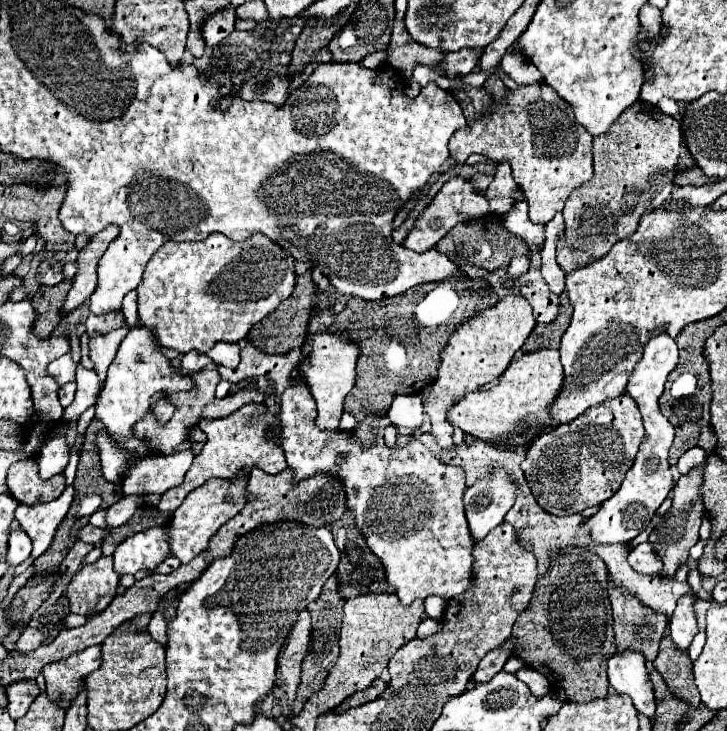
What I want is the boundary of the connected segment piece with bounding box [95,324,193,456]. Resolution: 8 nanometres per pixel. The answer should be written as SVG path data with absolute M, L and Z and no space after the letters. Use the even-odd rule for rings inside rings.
M137 324L123 338L123 342L117 350L117 358L113 360L113 364L107 370L105 388L97 398L95 418L99 418L107 426L113 440L123 450L135 452L137 456L145 456L149 452L147 444L133 434L133 424L149 412L149 408L151 408L149 404L151 404L153 394L157 394L157 392L163 392L163 394L185 392L191 388L193 388L191 378L185 376L183 372L175 370L171 366L171 360L161 352L161 346L157 342L155 332L143 324Z

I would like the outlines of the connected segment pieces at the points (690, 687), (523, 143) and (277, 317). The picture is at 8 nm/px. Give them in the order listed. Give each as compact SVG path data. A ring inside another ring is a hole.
M663 636L657 658L653 660L655 668L661 672L663 680L669 684L669 690L689 704L701 704L697 686L693 682L693 664L687 650L679 650L669 636Z
M535 82L517 86L517 90L507 90L501 102L491 102L491 110L487 110L481 118L469 122L465 130L457 130L449 140L449 154L457 164L465 164L471 154L485 154L497 162L509 160L513 178L525 192L525 200L529 204L529 220L535 224L547 224L559 210L563 210L569 194L583 182L591 180L591 140L593 136L575 120L571 104L565 102L549 84Z
M307 270L305 274L297 276L297 284L293 294L283 300L277 310L269 316L265 316L265 320L261 320L261 324L255 324L253 332L249 332L249 342L253 342L257 348L263 348L265 352L271 354L287 354L295 348L301 348L305 344L307 338L307 326L309 326L309 318L313 312L313 292L315 292L315 284L311 278L311 270Z

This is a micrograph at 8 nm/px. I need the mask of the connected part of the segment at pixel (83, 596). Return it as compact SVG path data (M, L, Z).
M101 556L97 562L81 566L81 570L67 584L65 598L69 600L69 610L83 616L95 616L97 612L103 612L117 596L117 584L119 584L119 574L113 570L111 556Z

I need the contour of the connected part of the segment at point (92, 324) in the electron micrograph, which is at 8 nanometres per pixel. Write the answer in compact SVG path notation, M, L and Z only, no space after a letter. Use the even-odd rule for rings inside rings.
M115 310L115 312L105 312L105 314L89 314L89 318L85 320L85 326L87 326L87 334L93 334L93 332L99 332L99 334L107 334L115 328L121 328L125 326L125 316L121 310Z

